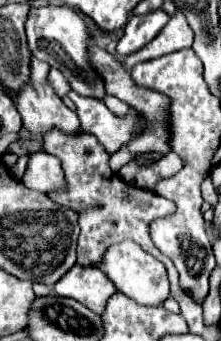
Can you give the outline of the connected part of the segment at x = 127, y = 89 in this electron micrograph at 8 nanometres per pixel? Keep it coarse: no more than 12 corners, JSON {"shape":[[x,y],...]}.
{"shape":[[89,48],[111,96],[145,122],[109,160],[119,172],[141,152],[171,152],[169,98],[137,86],[107,50]]}

